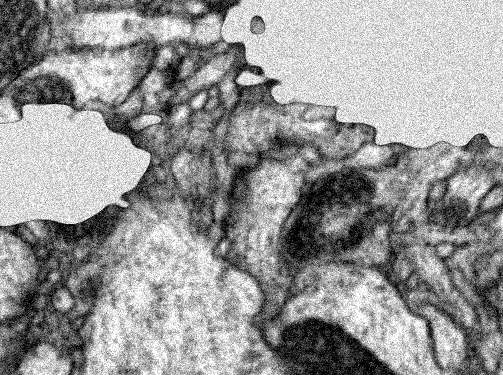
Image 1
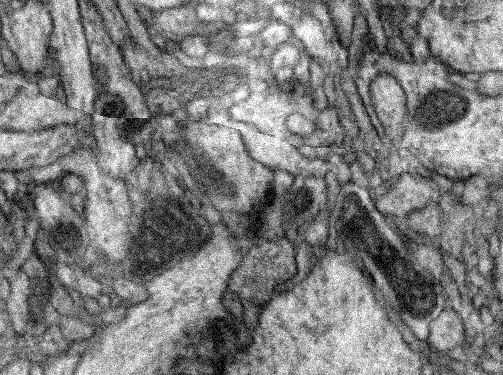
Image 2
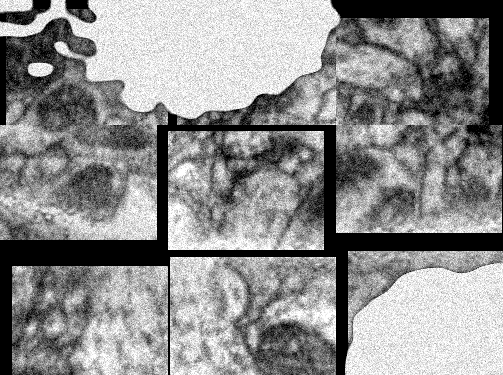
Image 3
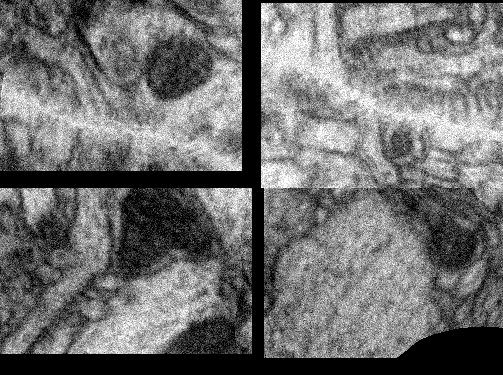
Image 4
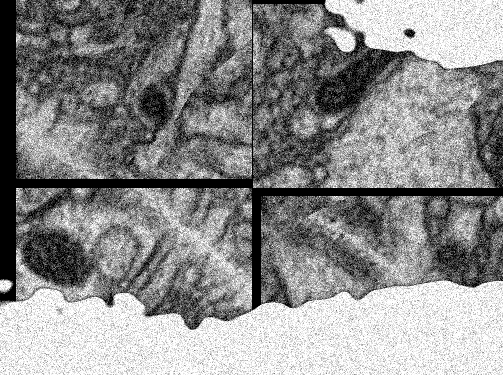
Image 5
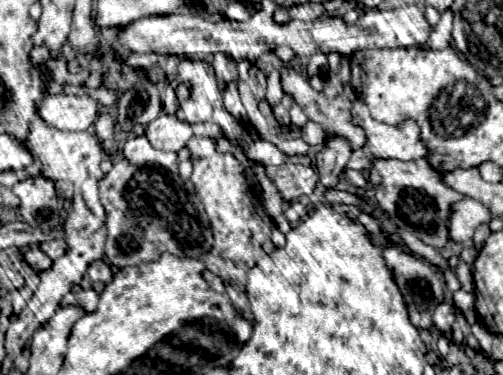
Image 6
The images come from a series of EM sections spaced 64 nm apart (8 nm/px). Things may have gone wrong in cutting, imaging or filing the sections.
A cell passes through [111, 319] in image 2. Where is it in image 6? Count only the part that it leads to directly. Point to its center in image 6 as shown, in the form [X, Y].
[87, 299]

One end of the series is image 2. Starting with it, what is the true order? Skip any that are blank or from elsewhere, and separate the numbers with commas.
2, 5, 4, 6, 1, 3

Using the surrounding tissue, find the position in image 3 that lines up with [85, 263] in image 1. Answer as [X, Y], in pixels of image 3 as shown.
[83, 275]

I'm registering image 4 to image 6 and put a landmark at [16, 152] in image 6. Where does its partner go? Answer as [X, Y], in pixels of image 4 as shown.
[283, 176]

